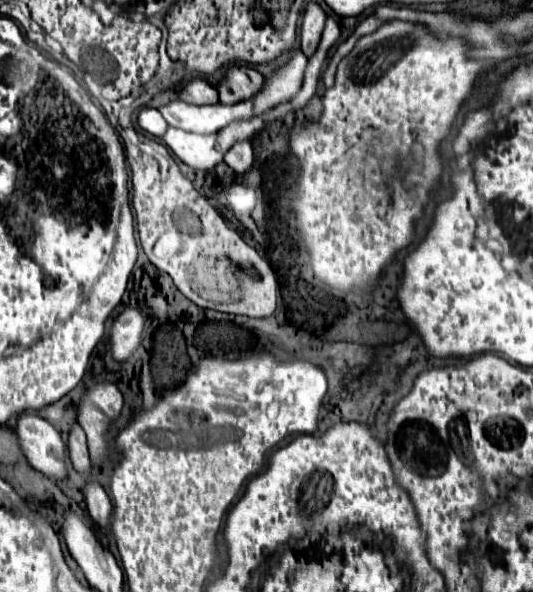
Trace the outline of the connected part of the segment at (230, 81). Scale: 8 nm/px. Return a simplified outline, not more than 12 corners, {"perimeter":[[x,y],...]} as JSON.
{"perimeter":[[243,63],[229,65],[217,85],[223,103],[255,95],[263,75]]}

